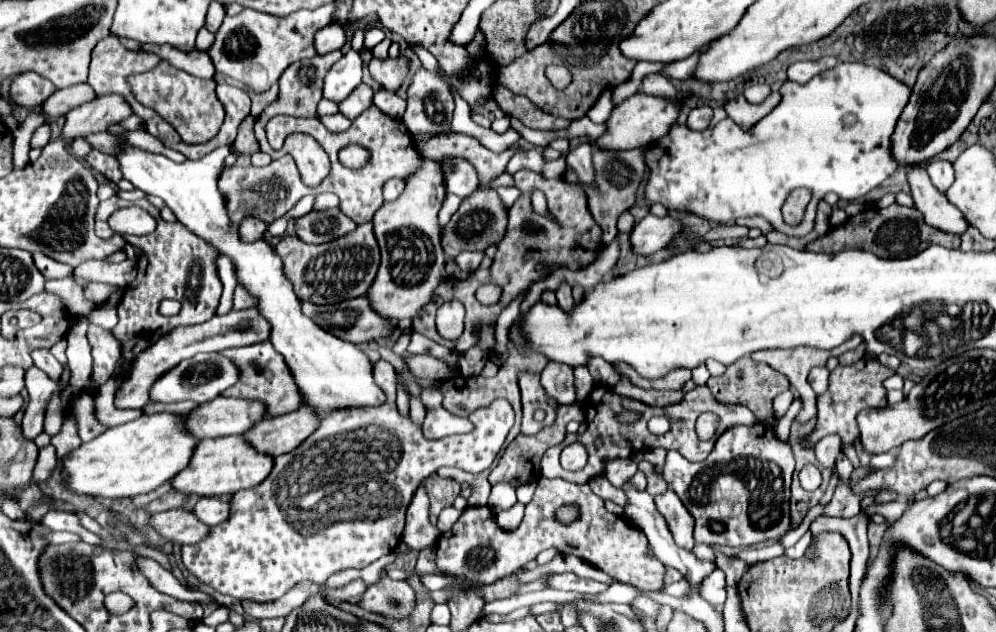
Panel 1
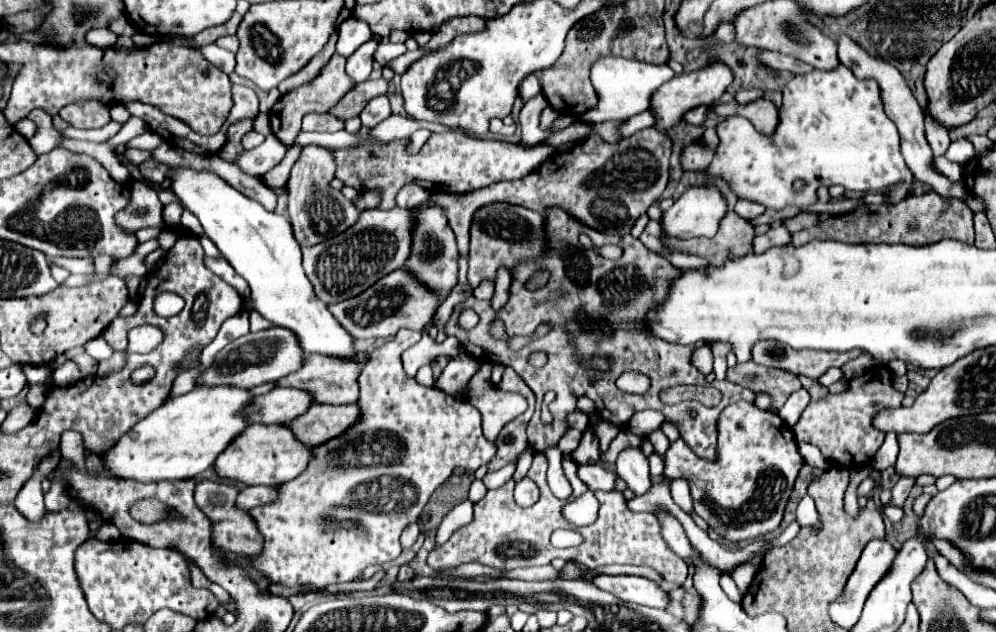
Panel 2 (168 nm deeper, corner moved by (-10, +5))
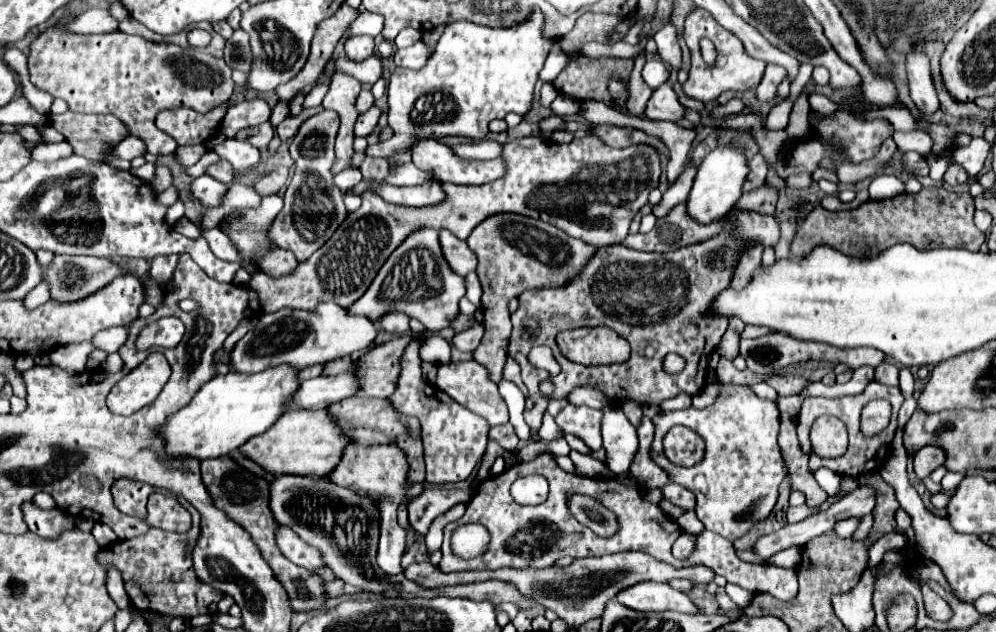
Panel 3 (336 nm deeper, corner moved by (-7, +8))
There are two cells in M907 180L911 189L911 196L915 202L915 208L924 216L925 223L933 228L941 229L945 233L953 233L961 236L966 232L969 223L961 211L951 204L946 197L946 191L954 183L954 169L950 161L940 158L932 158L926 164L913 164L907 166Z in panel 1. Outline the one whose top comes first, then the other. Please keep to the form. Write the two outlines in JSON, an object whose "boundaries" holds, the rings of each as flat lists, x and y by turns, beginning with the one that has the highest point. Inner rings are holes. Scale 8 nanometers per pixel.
{"boundaries":[[[932,158,926,161,926,171,933,185,941,192,946,192,954,183,954,169,950,161]],[[924,164,907,166,907,180,915,208,924,216,925,223,945,233,961,236,969,223,961,211,951,204,946,192,941,192,933,185]]]}

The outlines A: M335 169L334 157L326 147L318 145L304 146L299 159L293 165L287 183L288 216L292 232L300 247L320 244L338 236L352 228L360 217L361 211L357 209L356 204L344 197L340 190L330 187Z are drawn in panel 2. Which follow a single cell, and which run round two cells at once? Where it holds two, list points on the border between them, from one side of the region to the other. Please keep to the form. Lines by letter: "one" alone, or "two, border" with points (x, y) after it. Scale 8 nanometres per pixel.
A: one

